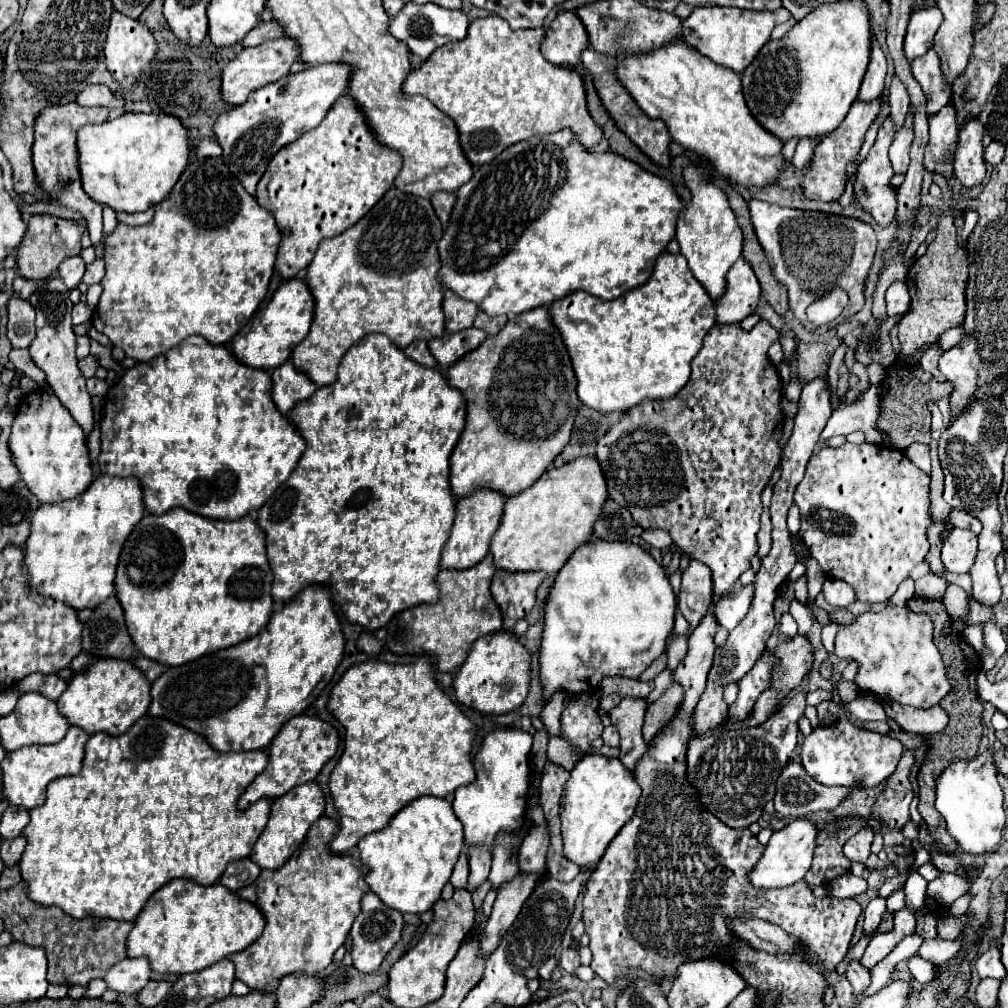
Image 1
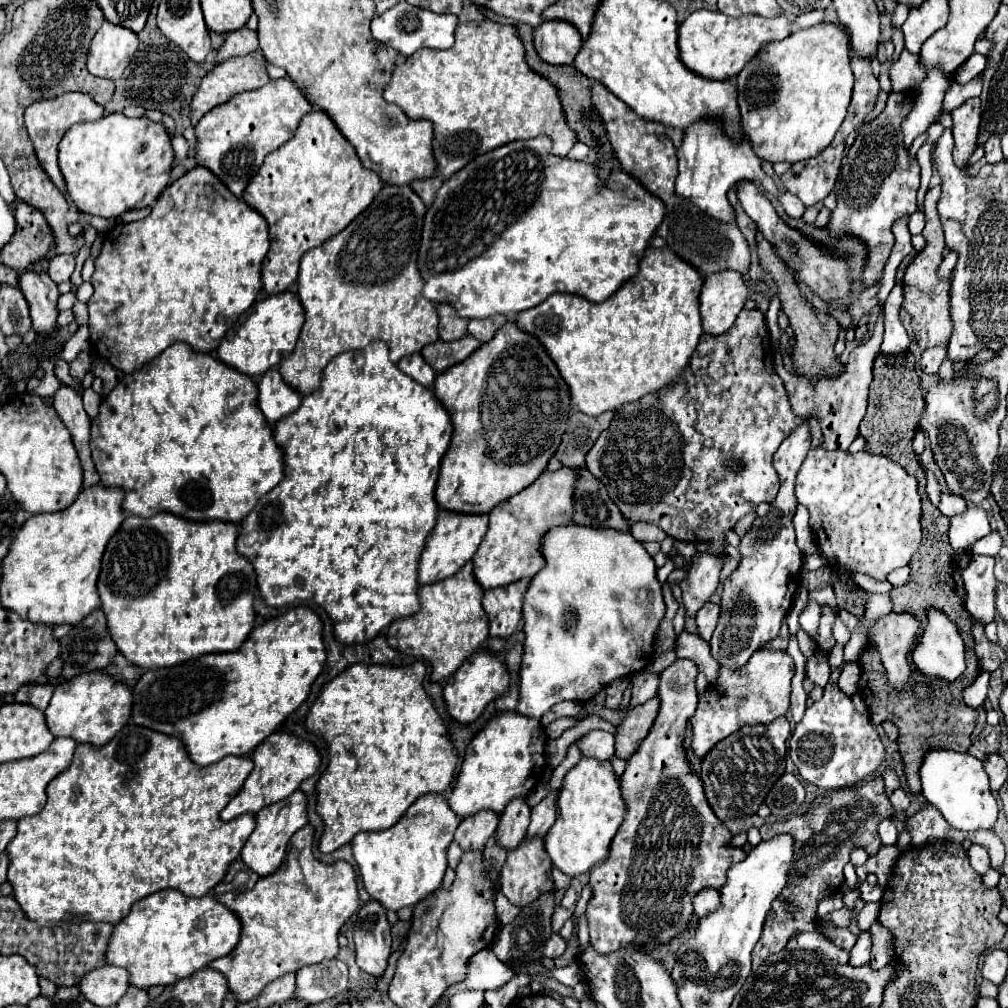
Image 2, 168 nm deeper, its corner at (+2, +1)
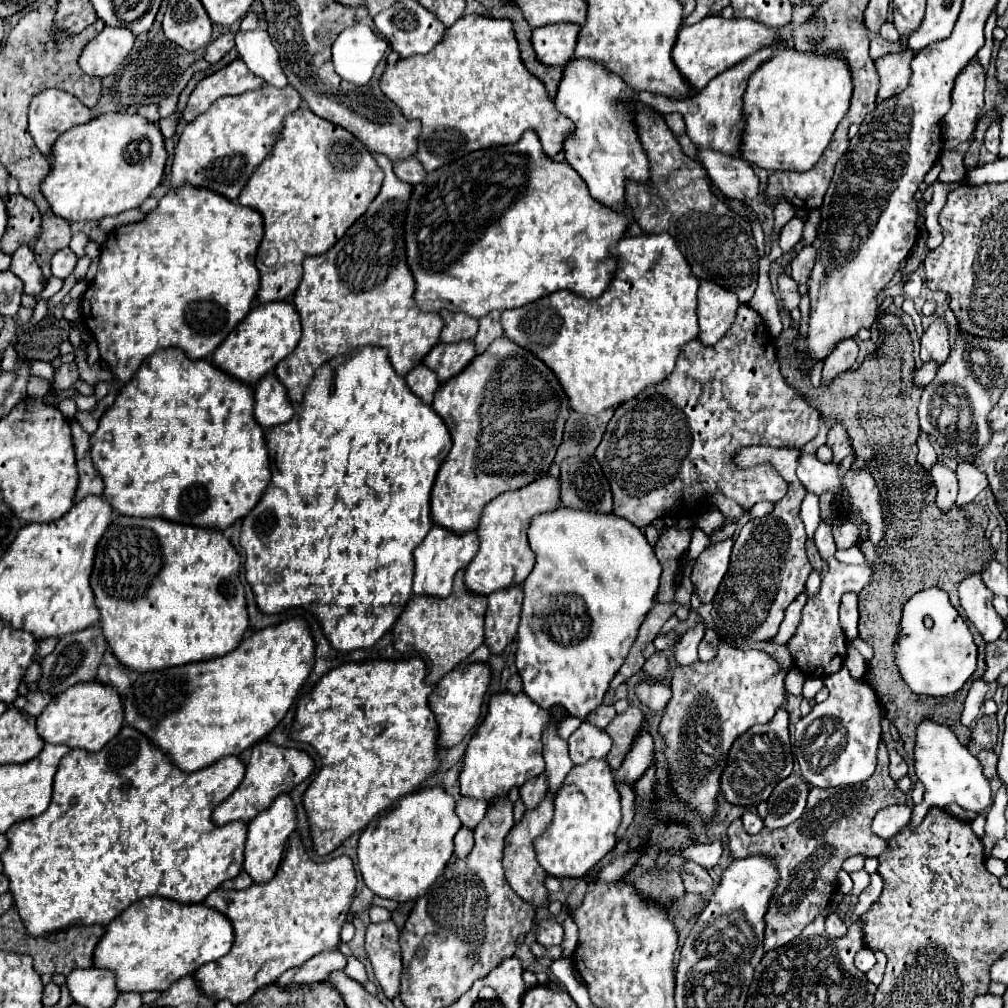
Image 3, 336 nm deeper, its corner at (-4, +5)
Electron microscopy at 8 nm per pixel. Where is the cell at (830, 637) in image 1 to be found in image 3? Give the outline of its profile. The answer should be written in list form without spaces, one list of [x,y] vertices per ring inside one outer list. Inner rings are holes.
[[[830,559],[828,567],[830,569],[822,579],[818,595],[808,599],[808,603],[802,609],[802,621],[792,639],[786,643],[798,671],[802,671],[806,677],[828,677],[842,669],[842,665],[830,665],[836,657],[840,657],[842,661],[846,659],[846,635],[838,621],[838,599],[846,591],[862,591],[866,581],[870,581],[870,567],[866,569],[866,565],[846,565],[838,559]]]

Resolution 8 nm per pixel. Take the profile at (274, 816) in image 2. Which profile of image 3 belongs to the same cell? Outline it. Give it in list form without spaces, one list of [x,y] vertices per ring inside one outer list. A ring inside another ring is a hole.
[[[278,795],[276,801],[258,813],[248,823],[248,835],[246,835],[246,851],[244,851],[244,871],[252,877],[254,883],[266,883],[274,877],[280,861],[282,861],[282,851],[288,835],[296,829],[296,811],[290,795]]]

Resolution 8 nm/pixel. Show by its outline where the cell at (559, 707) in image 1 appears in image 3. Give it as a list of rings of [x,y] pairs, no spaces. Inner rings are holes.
[[[600,705],[596,711],[592,711],[590,715],[588,715],[588,723],[592,723],[592,725],[596,725],[596,727],[606,727],[612,719],[614,719],[614,715],[616,715],[616,711],[614,711],[614,707],[606,707],[606,705]]]

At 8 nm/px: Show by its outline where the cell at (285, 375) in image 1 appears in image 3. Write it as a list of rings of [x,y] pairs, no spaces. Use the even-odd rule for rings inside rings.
[[[274,375],[262,377],[254,387],[254,419],[262,429],[290,421],[294,407],[286,397],[282,383]]]

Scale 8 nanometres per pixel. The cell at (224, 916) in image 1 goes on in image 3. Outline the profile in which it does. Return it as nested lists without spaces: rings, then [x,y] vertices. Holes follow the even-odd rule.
[[[146,897],[146,899],[140,899],[136,903],[132,903],[126,911],[122,911],[110,925],[106,925],[106,937],[102,937],[102,941],[98,941],[98,949],[94,951],[94,967],[98,969],[110,969],[114,971],[116,975],[116,985],[118,985],[118,991],[120,993],[146,993],[146,991],[164,991],[168,989],[174,981],[186,977],[186,975],[192,975],[196,969],[200,969],[202,965],[210,963],[210,961],[216,961],[220,957],[224,957],[230,947],[234,943],[234,929],[230,925],[230,921],[226,921],[226,917],[222,913],[214,913],[214,909],[208,909],[206,905],[198,903],[198,905],[182,905],[182,903],[176,903],[176,901],[170,901],[170,899],[162,899],[162,897]]]

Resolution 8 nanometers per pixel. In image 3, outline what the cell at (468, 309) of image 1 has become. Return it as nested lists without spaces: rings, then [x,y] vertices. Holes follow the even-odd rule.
[[[446,309],[440,311],[444,319],[444,329],[440,341],[444,343],[454,343],[454,341],[472,341],[478,331],[478,319],[472,319],[464,313],[448,313]]]

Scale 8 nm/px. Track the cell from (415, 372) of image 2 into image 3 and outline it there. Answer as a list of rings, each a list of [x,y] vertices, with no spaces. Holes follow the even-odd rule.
[[[418,365],[414,367],[408,375],[406,375],[406,383],[412,389],[414,395],[418,395],[426,405],[432,403],[434,399],[434,391],[438,389],[438,377],[426,367],[426,365]]]

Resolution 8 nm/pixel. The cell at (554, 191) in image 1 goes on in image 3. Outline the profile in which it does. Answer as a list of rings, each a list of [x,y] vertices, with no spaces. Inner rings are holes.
[[[526,131],[520,137],[520,141],[514,145],[488,147],[488,149],[474,151],[458,161],[452,161],[450,165],[444,165],[442,169],[430,171],[422,183],[412,187],[410,205],[408,205],[406,217],[404,217],[404,241],[406,241],[406,263],[408,263],[408,269],[416,283],[416,291],[414,291],[416,305],[422,311],[450,309],[450,313],[462,311],[462,313],[478,319],[494,309],[506,311],[506,309],[516,309],[516,307],[528,305],[528,303],[532,303],[544,295],[550,295],[554,291],[560,291],[560,289],[568,289],[586,299],[596,299],[604,293],[604,289],[608,287],[608,283],[614,275],[616,261],[610,257],[610,247],[624,237],[628,221],[630,221],[628,213],[614,213],[612,209],[594,201],[588,193],[586,183],[580,179],[580,175],[568,163],[550,161],[550,157],[542,151],[540,139],[536,137],[534,131]]]

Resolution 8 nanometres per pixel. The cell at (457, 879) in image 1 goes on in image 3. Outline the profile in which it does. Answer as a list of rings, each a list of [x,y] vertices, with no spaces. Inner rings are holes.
[[[460,827],[456,837],[454,837],[454,853],[458,859],[466,857],[470,851],[472,851],[472,845],[474,845],[474,833],[470,833],[470,829],[466,827]]]

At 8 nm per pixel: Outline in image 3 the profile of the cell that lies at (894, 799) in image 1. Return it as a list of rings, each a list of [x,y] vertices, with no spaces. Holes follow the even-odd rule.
[[[890,751],[890,777],[894,781],[898,781],[900,777],[904,777],[908,771],[906,767],[906,761],[902,759],[902,755],[898,751]]]

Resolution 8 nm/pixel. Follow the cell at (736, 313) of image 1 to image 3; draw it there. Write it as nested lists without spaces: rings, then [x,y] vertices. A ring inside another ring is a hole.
[[[700,281],[698,289],[698,339],[704,345],[718,343],[726,329],[732,325],[738,309],[738,297],[734,293],[714,285],[712,281]]]

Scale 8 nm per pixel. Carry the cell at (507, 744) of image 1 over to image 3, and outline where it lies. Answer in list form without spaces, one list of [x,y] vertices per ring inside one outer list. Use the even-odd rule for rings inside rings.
[[[496,693],[490,697],[488,713],[472,735],[466,753],[464,765],[460,773],[460,795],[492,801],[494,797],[504,797],[508,791],[518,785],[526,783],[528,779],[540,775],[544,771],[544,757],[542,757],[542,741],[540,735],[546,729],[550,713],[540,709],[520,693]]]

